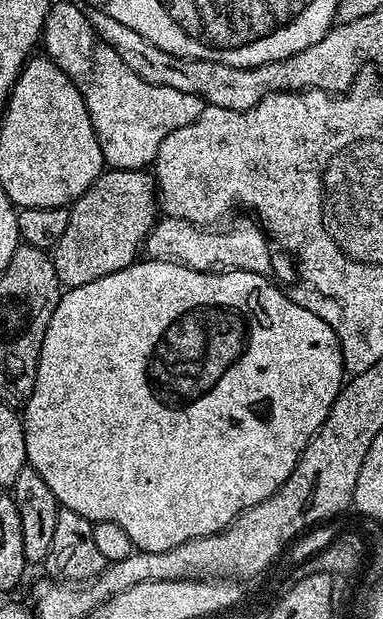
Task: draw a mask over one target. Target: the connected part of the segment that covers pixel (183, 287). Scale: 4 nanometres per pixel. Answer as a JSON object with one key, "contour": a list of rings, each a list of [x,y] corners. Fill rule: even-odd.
{"contour":[[[140,259],[134,264],[125,266],[105,278],[97,278],[93,282],[85,282],[85,286],[68,288],[62,293],[53,310],[53,316],[49,318],[49,326],[45,330],[45,336],[39,347],[39,361],[35,371],[35,385],[33,394],[28,398],[25,407],[21,412],[23,422],[23,433],[25,434],[25,450],[27,451],[27,464],[45,478],[45,486],[53,490],[53,494],[59,500],[60,505],[77,514],[81,514],[89,521],[117,522],[125,534],[129,534],[132,545],[140,552],[164,552],[173,546],[181,546],[198,536],[208,536],[214,532],[220,532],[231,524],[236,517],[240,516],[249,506],[257,506],[257,502],[263,502],[269,498],[278,488],[283,485],[285,478],[297,466],[299,455],[305,450],[305,446],[310,442],[311,437],[315,435],[316,430],[325,422],[333,402],[337,398],[339,389],[345,383],[345,369],[343,367],[343,351],[339,345],[339,335],[335,333],[332,321],[322,320],[311,308],[306,308],[303,304],[298,304],[295,300],[290,300],[281,289],[268,277],[252,272],[202,272],[193,270],[189,266],[180,264],[174,260],[148,260]]]}

